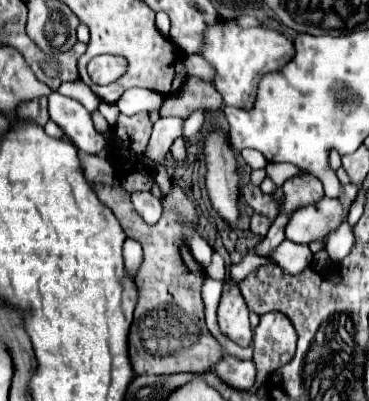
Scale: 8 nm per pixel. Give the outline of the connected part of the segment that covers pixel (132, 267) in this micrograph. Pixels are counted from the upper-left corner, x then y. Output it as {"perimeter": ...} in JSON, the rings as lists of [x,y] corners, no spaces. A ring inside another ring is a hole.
{"perimeter":[[[127,238],[125,240],[125,246],[123,246],[123,256],[125,256],[125,270],[133,278],[135,272],[139,270],[139,266],[141,266],[141,258],[143,258],[141,244],[137,240]]]}

